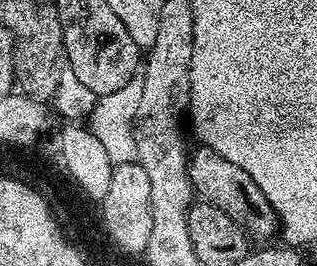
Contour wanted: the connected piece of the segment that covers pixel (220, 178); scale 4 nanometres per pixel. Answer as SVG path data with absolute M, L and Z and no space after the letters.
M199 146L199 149L192 151L187 165L191 187L197 193L200 201L217 206L217 210L225 210L233 222L237 222L244 232L255 236L271 236L280 231L281 225L279 216L273 210L269 198L261 194L261 186L241 170L241 166L233 166L225 158L211 151L206 146Z

